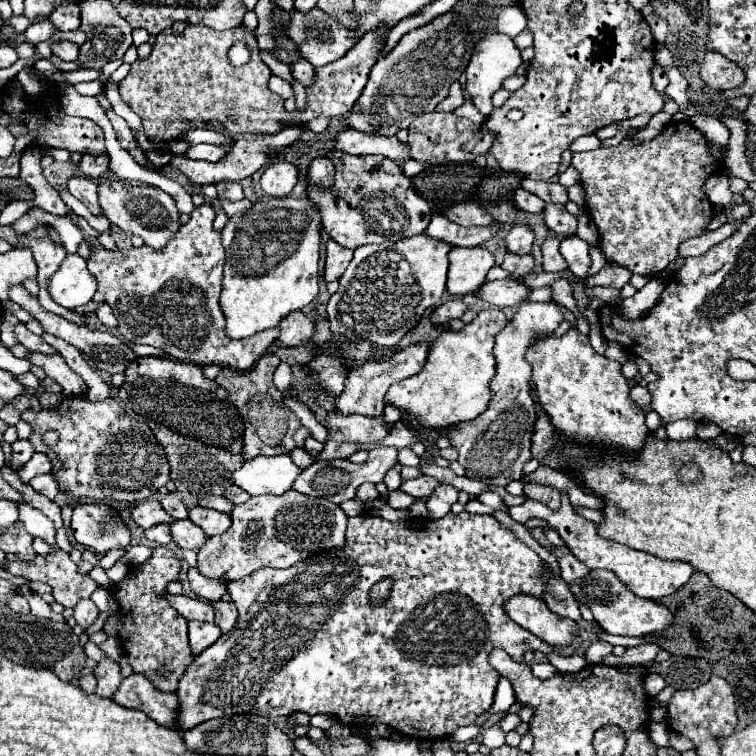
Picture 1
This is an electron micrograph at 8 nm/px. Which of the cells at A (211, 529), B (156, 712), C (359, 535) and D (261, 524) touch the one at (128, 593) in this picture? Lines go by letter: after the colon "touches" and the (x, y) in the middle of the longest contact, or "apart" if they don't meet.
A: apart
B: touches (154, 684)
C: touches (182, 674)
D: apart

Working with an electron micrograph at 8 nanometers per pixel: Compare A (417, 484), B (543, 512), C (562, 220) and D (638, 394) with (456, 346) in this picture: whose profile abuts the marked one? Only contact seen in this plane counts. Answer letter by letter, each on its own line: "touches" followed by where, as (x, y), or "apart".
A: apart
B: apart
C: apart
D: apart

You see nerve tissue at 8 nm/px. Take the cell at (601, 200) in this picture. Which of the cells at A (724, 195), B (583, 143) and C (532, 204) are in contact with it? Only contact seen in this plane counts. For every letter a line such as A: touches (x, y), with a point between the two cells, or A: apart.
A: touches (704, 182)
B: touches (586, 150)
C: apart

